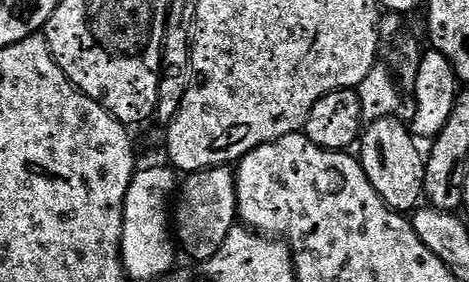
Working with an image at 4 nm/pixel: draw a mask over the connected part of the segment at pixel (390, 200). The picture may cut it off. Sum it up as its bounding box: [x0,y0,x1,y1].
[359,116,426,215]

